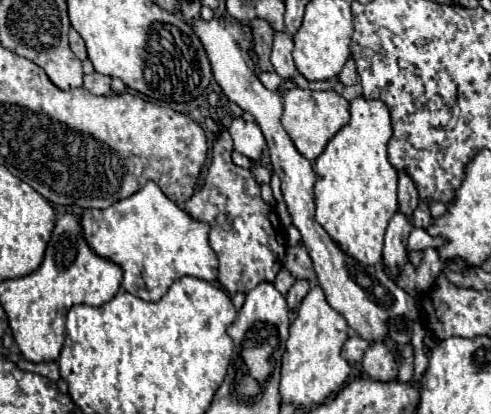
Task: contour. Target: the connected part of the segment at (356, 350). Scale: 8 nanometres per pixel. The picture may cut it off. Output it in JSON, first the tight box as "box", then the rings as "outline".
{"box":[341,335,369,361],"outline":[[[353,335],[353,337],[349,337],[349,339],[345,341],[341,355],[343,355],[347,361],[361,361],[361,357],[363,357],[363,353],[365,353],[367,347],[369,347],[369,341]]]}

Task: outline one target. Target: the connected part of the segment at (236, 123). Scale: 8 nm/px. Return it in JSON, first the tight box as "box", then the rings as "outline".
{"box":[229,117,265,161],"outline":[[[235,117],[229,125],[229,133],[235,141],[235,151],[239,151],[241,155],[245,155],[253,161],[259,161],[259,157],[265,149],[265,137],[257,123],[249,123],[241,117]]]}

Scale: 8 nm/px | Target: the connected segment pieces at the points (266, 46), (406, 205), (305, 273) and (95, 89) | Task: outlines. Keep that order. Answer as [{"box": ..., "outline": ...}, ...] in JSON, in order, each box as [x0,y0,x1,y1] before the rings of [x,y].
[{"box":[253,19,273,71],"outline":[[[255,19],[253,21],[253,51],[257,55],[257,65],[261,71],[273,71],[269,55],[271,55],[273,45],[273,29],[265,19]]]},{"box":[397,171,419,219],"outline":[[[401,171],[399,175],[399,195],[397,195],[397,203],[399,203],[399,213],[407,215],[407,219],[413,219],[413,211],[419,205],[419,195],[415,189],[413,179]]]},{"box":[283,241,315,283],"outline":[[[301,241],[295,247],[287,249],[287,257],[285,257],[283,267],[289,269],[293,273],[293,277],[307,279],[307,281],[315,283],[315,271],[313,271],[311,257],[307,255],[307,249],[305,249],[305,245]]]},{"box":[85,73,111,95],"outline":[[[101,73],[85,75],[85,87],[87,87],[93,95],[109,95],[109,93],[111,93],[111,77],[101,75]]]}]

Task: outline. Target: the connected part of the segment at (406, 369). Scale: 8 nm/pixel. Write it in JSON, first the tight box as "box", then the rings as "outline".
{"box":[399,343,413,381],"outline":[[[407,343],[403,347],[403,359],[401,359],[401,369],[399,369],[399,381],[409,381],[413,377],[413,345]]]}

